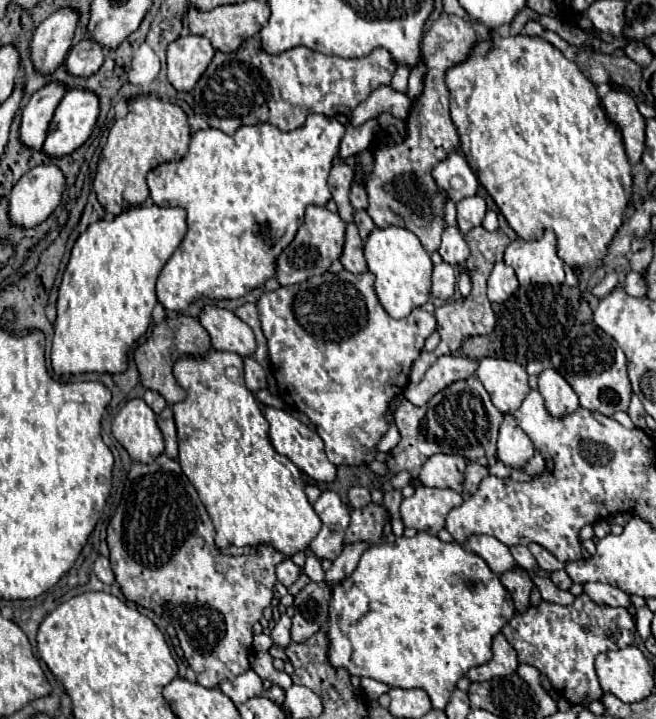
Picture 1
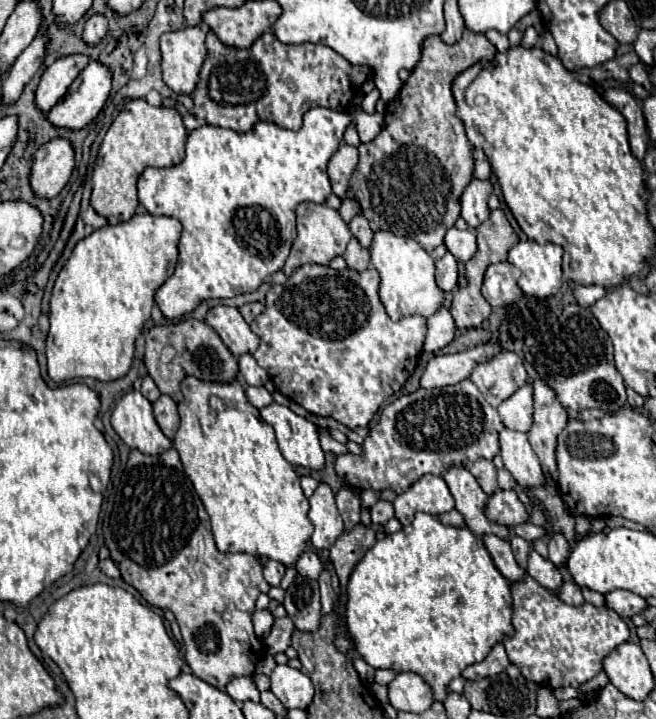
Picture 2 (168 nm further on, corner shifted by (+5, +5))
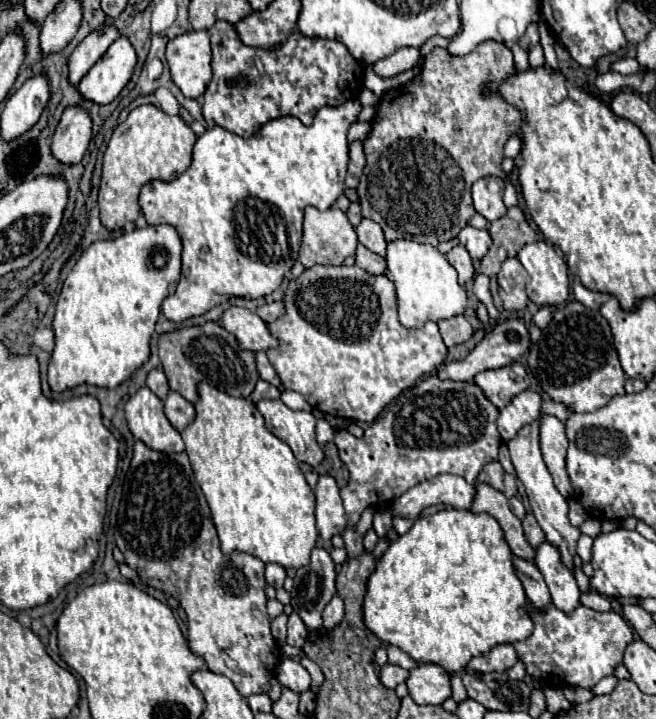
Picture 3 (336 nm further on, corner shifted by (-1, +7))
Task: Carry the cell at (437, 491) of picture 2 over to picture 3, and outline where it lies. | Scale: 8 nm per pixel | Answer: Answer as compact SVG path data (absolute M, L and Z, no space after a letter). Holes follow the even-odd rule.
M440 474L424 480L404 492L392 504L392 514L398 518L416 520L416 516L434 504L444 504L460 510L468 510L476 498L476 488L464 478L454 474Z

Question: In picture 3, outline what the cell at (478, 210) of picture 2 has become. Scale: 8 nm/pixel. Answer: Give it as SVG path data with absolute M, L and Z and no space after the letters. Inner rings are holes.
M480 178L472 186L472 198L474 198L474 208L478 214L482 214L488 222L498 220L506 214L506 206L502 202L504 194L504 180L502 178Z

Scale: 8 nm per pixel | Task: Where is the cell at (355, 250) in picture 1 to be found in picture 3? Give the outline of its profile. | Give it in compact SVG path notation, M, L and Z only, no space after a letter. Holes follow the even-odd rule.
M358 244L358 250L356 250L356 264L360 268L364 268L368 274L384 274L386 272L386 262L382 256L370 252L366 246Z

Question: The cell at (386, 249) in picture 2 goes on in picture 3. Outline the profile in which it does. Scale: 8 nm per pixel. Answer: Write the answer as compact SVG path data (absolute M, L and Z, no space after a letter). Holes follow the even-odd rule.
M394 240L388 244L388 278L396 286L398 294L398 316L406 328L422 328L428 320L440 322L458 314L464 314L468 296L458 284L454 266L434 246L418 244L412 240Z

